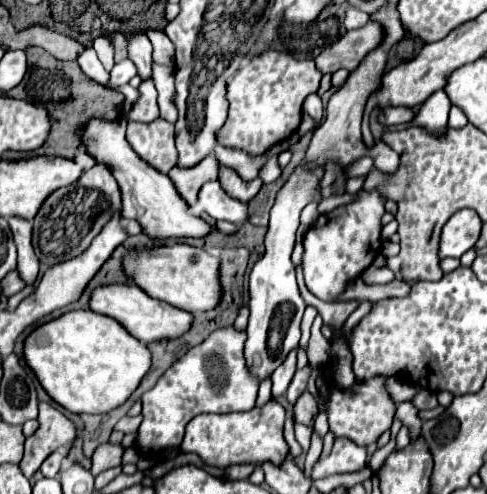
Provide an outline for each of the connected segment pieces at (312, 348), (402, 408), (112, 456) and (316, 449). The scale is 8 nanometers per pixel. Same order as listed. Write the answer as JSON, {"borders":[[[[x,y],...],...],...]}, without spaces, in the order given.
{"borders":[[[[318,314],[311,327],[311,335],[307,350],[308,364],[310,364],[312,371],[314,368],[318,367],[318,365],[320,367],[320,362],[327,362],[330,359],[329,353],[331,344],[329,340],[323,336],[321,332],[322,326],[323,320]]],[[[406,400],[402,404],[398,404],[398,412],[396,412],[396,418],[402,420],[404,426],[410,426],[410,438],[418,438],[420,434],[420,418],[418,418],[418,408]]],[[[102,444],[96,448],[94,456],[92,456],[92,476],[98,476],[100,472],[108,470],[108,468],[114,468],[114,466],[120,466],[120,460],[122,460],[122,452],[124,448],[120,444]]],[[[313,431],[311,437],[311,445],[305,459],[304,475],[311,477],[314,464],[319,460],[323,448],[323,439]]]]}

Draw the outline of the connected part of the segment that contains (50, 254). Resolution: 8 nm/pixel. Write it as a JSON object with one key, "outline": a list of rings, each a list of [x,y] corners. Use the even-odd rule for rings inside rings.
{"outline":[[[100,162],[86,170],[78,184],[70,184],[70,188],[58,188],[58,192],[54,192],[50,198],[46,198],[46,204],[42,204],[42,210],[34,218],[32,234],[32,246],[38,260],[46,266],[54,266],[80,256],[100,234],[104,224],[108,224],[120,210],[122,194],[118,182],[114,180],[110,168]]]}

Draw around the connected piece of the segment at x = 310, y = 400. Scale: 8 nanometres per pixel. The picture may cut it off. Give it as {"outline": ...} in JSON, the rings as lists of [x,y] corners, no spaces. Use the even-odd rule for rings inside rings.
{"outline":[[[308,388],[300,394],[298,402],[294,404],[294,420],[302,424],[314,424],[314,418],[318,414],[318,404],[316,398],[308,392]]]}

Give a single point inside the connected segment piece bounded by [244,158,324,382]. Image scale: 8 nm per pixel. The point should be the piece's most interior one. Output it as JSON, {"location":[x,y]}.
{"location":[276,307]}

